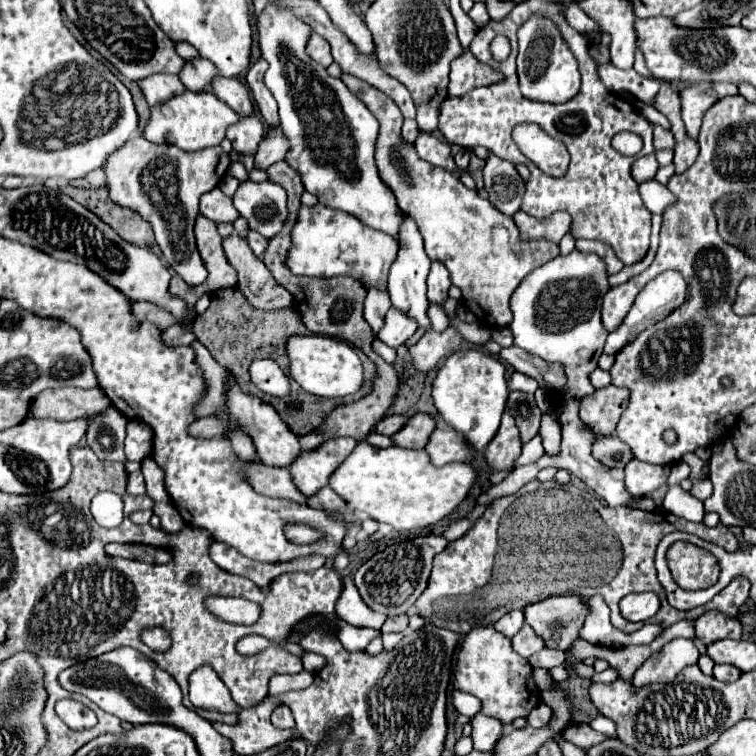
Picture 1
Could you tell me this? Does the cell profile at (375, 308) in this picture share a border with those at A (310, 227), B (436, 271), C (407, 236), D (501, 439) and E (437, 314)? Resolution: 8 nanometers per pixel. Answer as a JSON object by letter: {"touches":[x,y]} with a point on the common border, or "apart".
{"A":{"touches":[376,287]},"B":"apart","C":{"touches":[390,297]},"D":"apart","E":"apart"}

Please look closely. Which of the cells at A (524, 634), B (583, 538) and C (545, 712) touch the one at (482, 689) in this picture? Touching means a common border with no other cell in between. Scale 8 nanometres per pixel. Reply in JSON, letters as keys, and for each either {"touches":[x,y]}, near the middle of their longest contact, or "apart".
{"A":{"touches":[516,651]},"B":{"touches":[478,625]},"C":{"touches":[532,709]}}

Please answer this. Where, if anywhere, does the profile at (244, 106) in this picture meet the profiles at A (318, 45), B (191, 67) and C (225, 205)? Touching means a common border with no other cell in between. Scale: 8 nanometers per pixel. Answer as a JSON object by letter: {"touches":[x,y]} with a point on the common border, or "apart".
{"A":"apart","B":{"touches":[212,82]},"C":"apart"}

